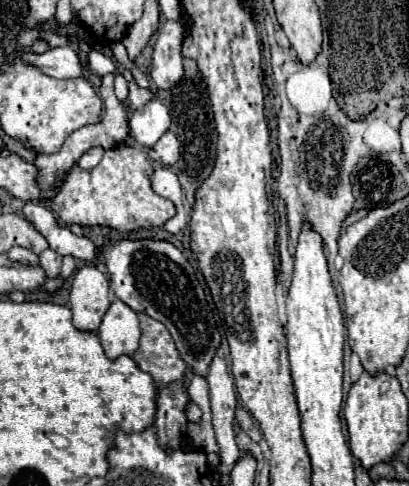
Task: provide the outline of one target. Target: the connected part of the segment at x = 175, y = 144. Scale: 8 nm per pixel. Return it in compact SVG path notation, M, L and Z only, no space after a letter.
M166 132L150 150L148 156L164 166L172 166L180 158L180 142L172 132Z

